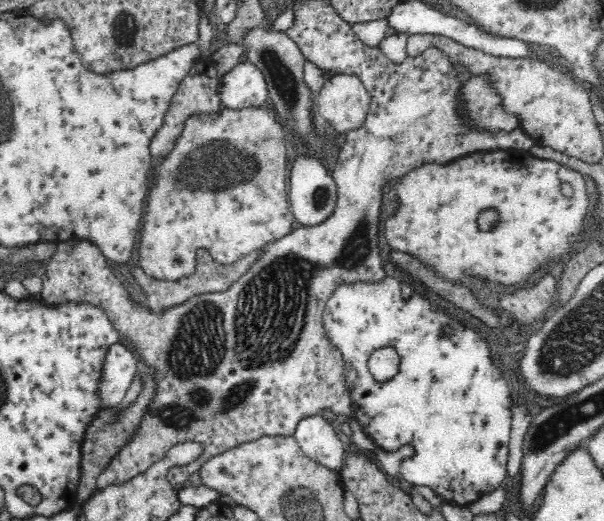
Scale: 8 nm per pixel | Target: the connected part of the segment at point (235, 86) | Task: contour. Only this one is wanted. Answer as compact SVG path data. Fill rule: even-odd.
M245 61L221 76L217 95L221 110L243 111L266 102L268 90L263 74Z

